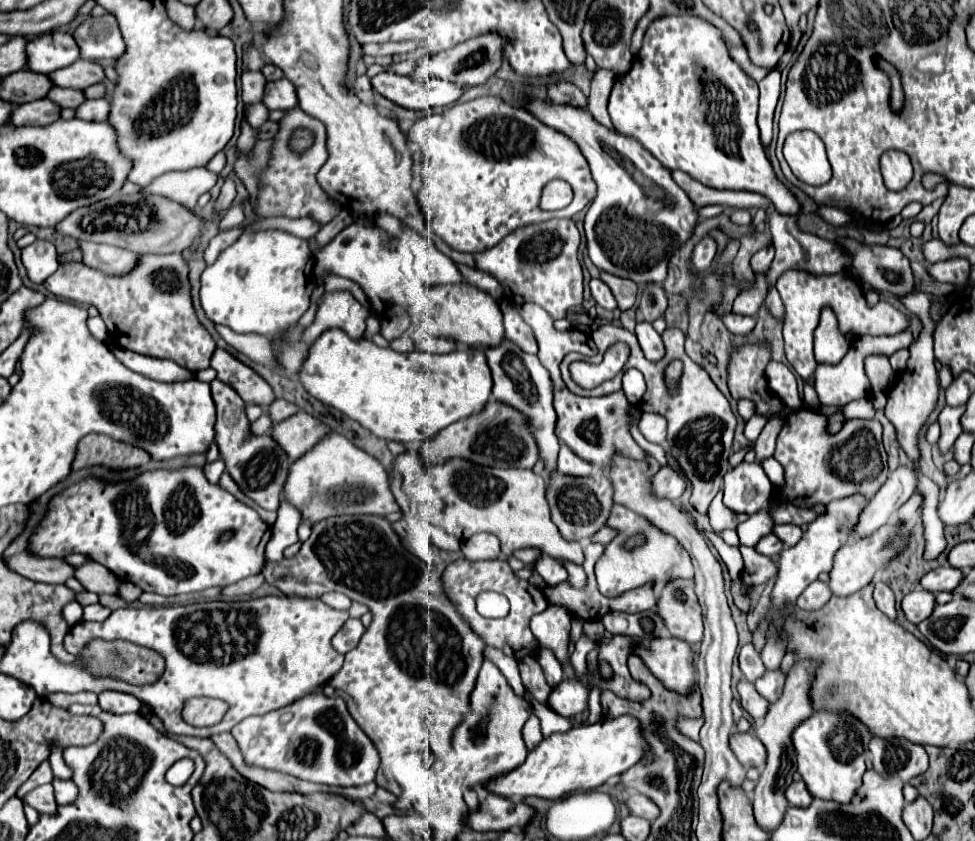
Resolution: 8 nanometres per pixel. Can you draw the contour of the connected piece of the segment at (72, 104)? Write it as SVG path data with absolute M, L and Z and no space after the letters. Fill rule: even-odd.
M56 88L52 92L46 94L48 100L52 100L54 104L58 102L58 106L62 108L76 108L80 100L84 100L84 94L78 90L70 90L70 88Z

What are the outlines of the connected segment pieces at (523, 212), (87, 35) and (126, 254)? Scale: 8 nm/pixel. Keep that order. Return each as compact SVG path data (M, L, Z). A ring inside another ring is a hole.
M482 96L466 104L454 104L442 114L428 114L426 118L420 118L406 136L410 136L410 140L422 150L422 188L416 192L416 200L424 212L426 224L458 252L480 252L492 248L520 226L546 222L550 218L572 218L596 196L596 182L590 176L586 158L576 150L576 144L542 124L524 108L510 106L498 96ZM426 154L432 156L432 168L424 182ZM548 178L564 178L574 190L572 204L558 212L542 212L538 208L540 192L548 184Z
M110 14L86 18L74 30L74 40L84 60L116 60L124 52L120 30Z
M80 242L80 248L84 250L84 264L104 272L106 276L124 276L138 266L138 256L130 250L92 242Z

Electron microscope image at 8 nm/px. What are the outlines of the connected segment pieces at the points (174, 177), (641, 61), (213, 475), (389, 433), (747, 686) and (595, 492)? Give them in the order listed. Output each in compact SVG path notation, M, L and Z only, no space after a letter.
M193 168L187 171L165 173L140 190L140 194L160 194L170 200L178 200L192 212L198 212L196 200L202 192L208 192L217 182L218 176L208 168Z
M664 16L648 28L644 44L634 58L632 70L620 76L612 88L608 112L620 134L636 138L644 150L662 162L668 170L682 170L710 188L750 190L770 198L780 214L796 214L800 202L782 184L760 144L756 126L758 84L748 78L732 58L728 58L720 30L696 16Z
M218 458L218 460L214 460L214 462L206 462L202 470L204 470L204 474L206 474L208 482L212 482L212 484L218 484L218 480L220 480L220 474L224 472L224 460L222 460L222 458Z
M336 328L324 332L312 344L298 378L304 388L322 404L340 410L378 438L404 444L424 442L442 428L462 418L480 414L492 394L492 376L484 354L472 354L472 350L454 350L450 354L428 354L414 350L400 354L390 348L380 348L366 338L350 340L342 330Z
M744 678L738 684L738 692L740 692L740 704L742 708L758 722L764 718L764 714L768 712L768 702L764 702L764 698L760 698L760 694L756 694L756 688L752 682L744 682Z
M596 470L596 474L588 478L564 478L556 472L552 474L552 482L548 482L546 500L552 510L552 522L558 526L560 534L572 542L586 542L606 524L614 506L612 494L612 484L602 470Z

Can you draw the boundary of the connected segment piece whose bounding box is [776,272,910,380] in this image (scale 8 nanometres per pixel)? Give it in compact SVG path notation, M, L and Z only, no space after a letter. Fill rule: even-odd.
M784 272L778 278L776 290L780 292L784 304L784 342L786 342L786 358L800 374L800 378L808 380L814 374L816 360L812 352L814 328L820 318L820 310L830 306L840 322L842 332L861 336L862 334L898 334L910 328L910 316L896 309L887 301L881 299L874 308L866 306L862 286L856 278L850 278L848 272L832 274L832 276L810 276L802 272Z

